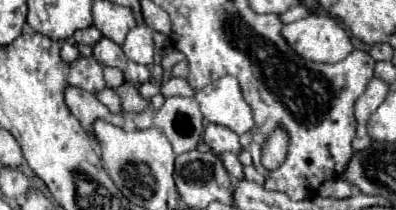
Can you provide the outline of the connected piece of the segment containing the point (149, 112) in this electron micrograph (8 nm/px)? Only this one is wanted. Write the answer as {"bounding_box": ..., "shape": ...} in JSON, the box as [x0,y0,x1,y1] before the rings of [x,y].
{"bounding_box":[134,106,154,128],"shape":[[[148,106],[146,110],[142,110],[142,112],[138,112],[138,114],[134,114],[134,124],[136,124],[136,128],[150,128],[152,126],[152,116],[154,116],[154,110]]]}

